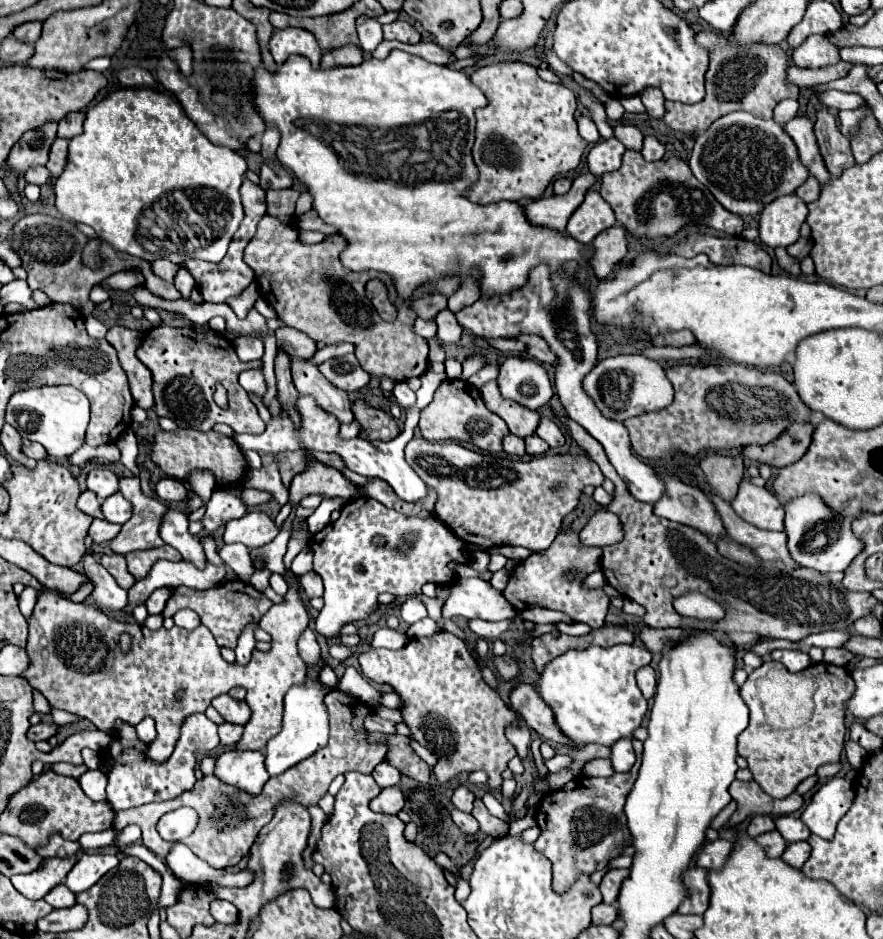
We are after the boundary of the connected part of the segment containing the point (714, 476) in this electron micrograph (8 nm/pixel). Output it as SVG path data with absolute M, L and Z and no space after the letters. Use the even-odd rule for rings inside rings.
M710 451L700 461L700 469L704 471L706 481L710 483L712 491L718 493L722 499L732 501L742 481L742 475L744 475L744 459L730 457L730 455L718 455Z

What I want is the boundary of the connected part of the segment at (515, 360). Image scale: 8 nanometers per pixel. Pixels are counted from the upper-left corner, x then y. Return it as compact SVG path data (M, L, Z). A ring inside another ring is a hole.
M508 357L502 363L498 385L506 399L512 399L528 409L546 405L554 395L548 371L538 361L524 357ZM530 383L534 383L534 389Z

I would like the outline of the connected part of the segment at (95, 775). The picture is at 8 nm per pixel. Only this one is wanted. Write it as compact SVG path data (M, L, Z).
M86 771L78 783L92 801L106 801L106 775L102 771Z

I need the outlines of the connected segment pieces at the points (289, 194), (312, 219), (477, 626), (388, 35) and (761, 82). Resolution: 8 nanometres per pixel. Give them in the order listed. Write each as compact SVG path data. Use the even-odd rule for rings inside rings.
M288 187L282 191L266 191L267 214L282 219L284 223L290 223L294 217L294 203L298 195L300 191L296 187Z
M310 209L308 213L298 217L298 227L300 229L312 229L312 231L320 231L324 235L334 235L336 229L332 229L332 225L324 225L324 221L320 221L320 217L316 217L316 211Z
M474 619L470 621L470 629L482 637L482 639L498 639L502 633L508 630L511 619L504 621L498 621L498 623L492 623L492 621L480 621L480 619Z
M394 21L390 25L384 25L384 39L386 41L402 41L402 43L418 43L420 41L420 33L406 21Z
M714 31L696 33L696 41L710 51L710 69L706 73L706 97L704 101L694 105L666 101L666 115L662 121L668 127L684 133L692 133L692 131L702 133L716 119L732 111L748 111L756 117L772 119L772 111L780 101L788 97L794 97L794 99L798 97L800 93L798 85L786 79L790 57L780 45L756 43L752 47L750 45L732 47L726 35L714 33Z

